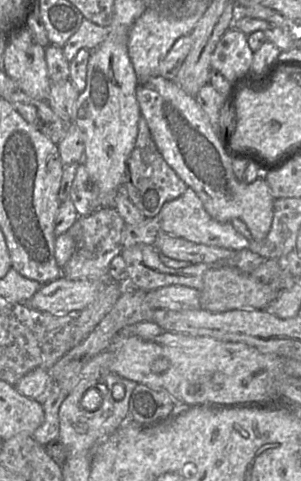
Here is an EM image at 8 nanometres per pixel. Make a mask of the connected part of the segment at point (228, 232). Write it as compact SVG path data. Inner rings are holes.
M189 187L178 198L166 202L155 217L155 221L162 233L173 237L233 251L249 248L249 241L234 229L232 223L214 220L207 213L194 190Z

